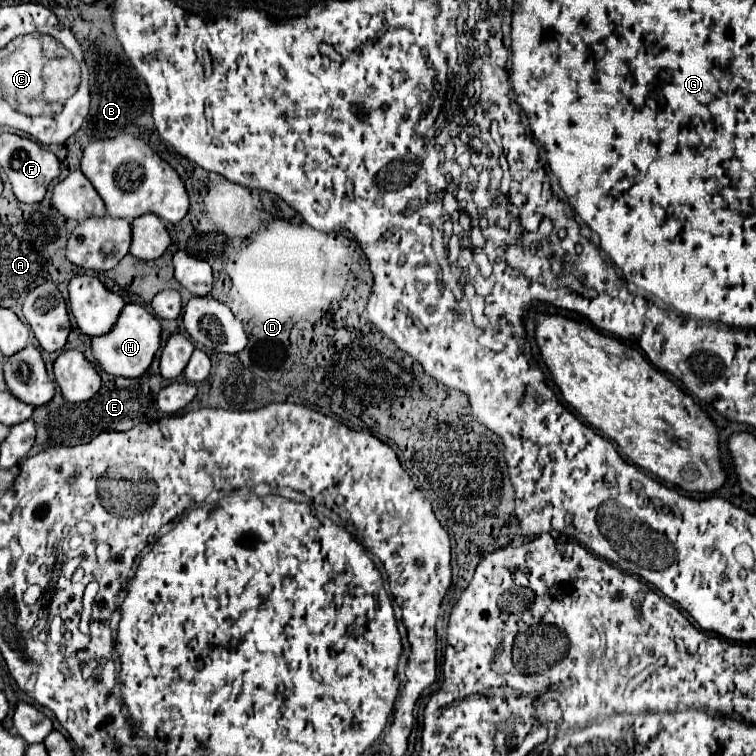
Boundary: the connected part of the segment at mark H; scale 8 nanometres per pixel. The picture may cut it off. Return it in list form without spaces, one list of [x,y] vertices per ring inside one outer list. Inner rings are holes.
[[[129,303],[121,311],[121,317],[119,317],[113,333],[107,333],[105,337],[93,337],[91,341],[93,341],[93,345],[91,345],[93,355],[97,357],[97,361],[101,363],[101,369],[107,375],[141,377],[149,369],[149,365],[161,345],[161,325],[145,307],[141,307],[137,303]]]

